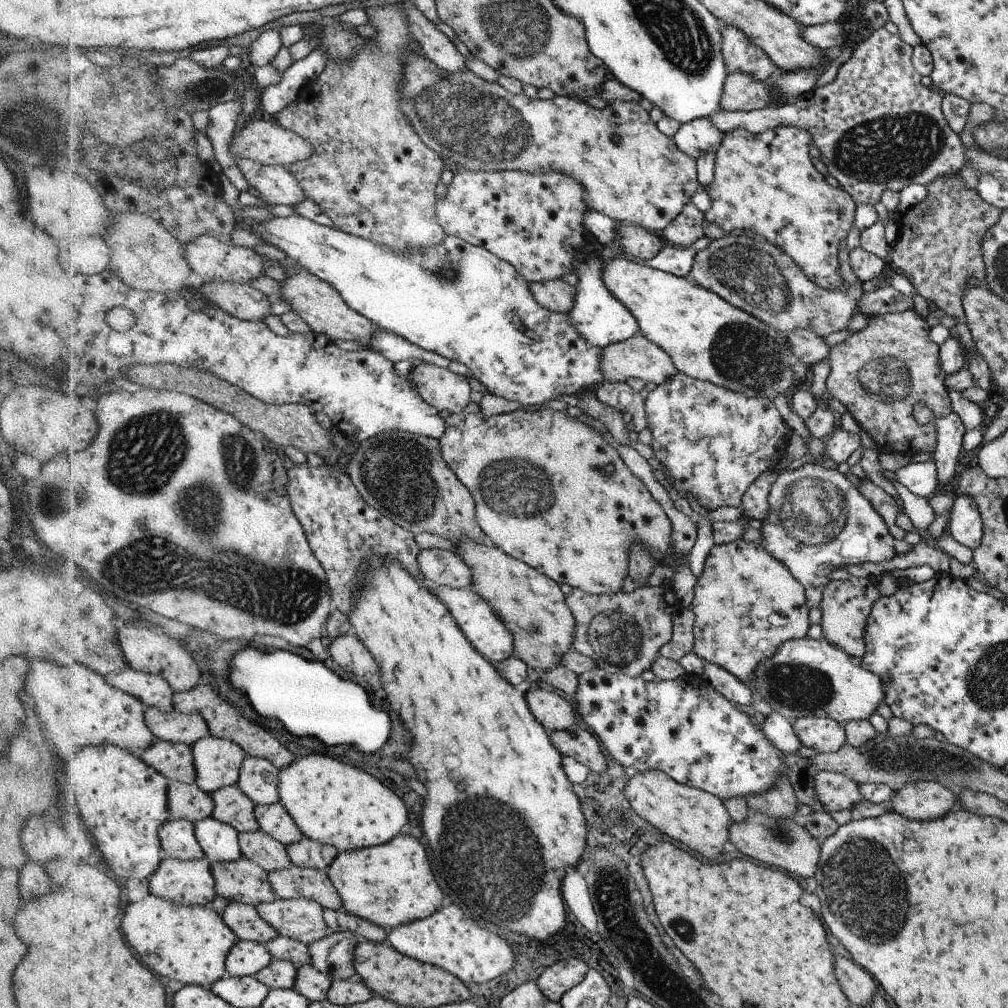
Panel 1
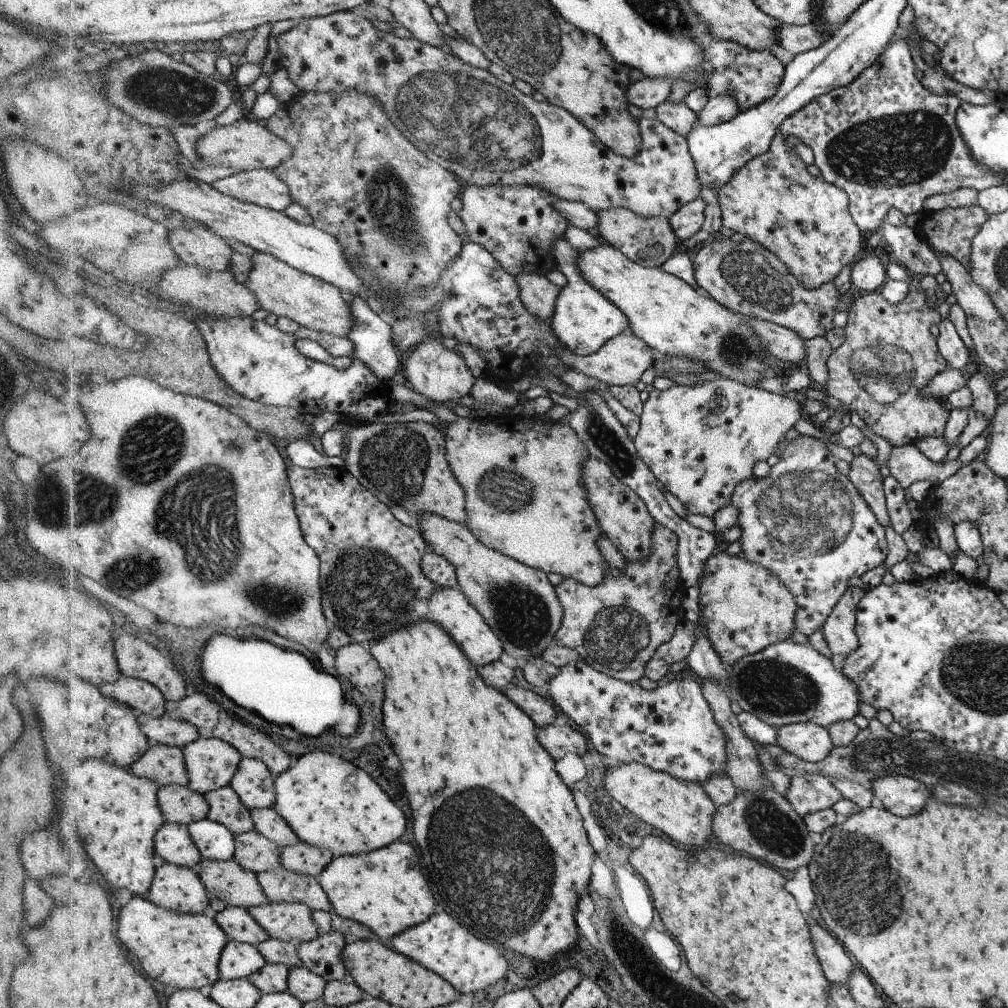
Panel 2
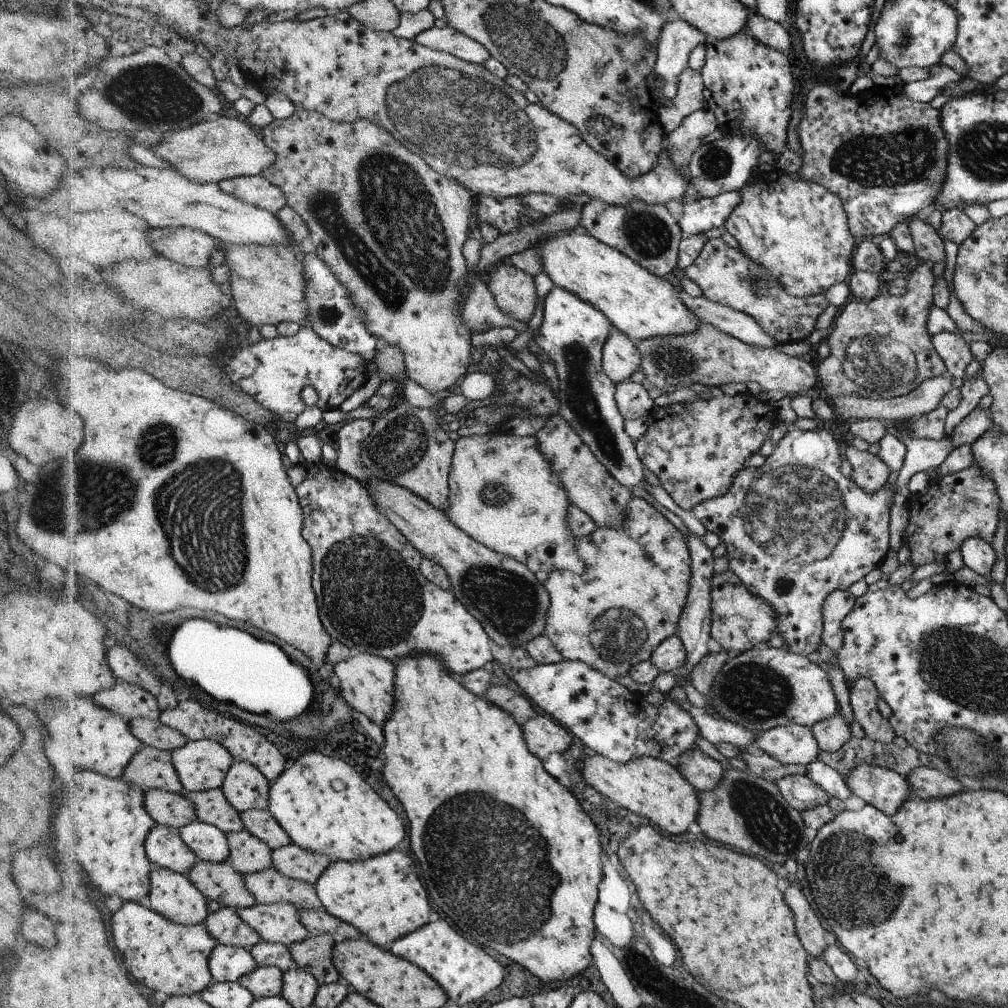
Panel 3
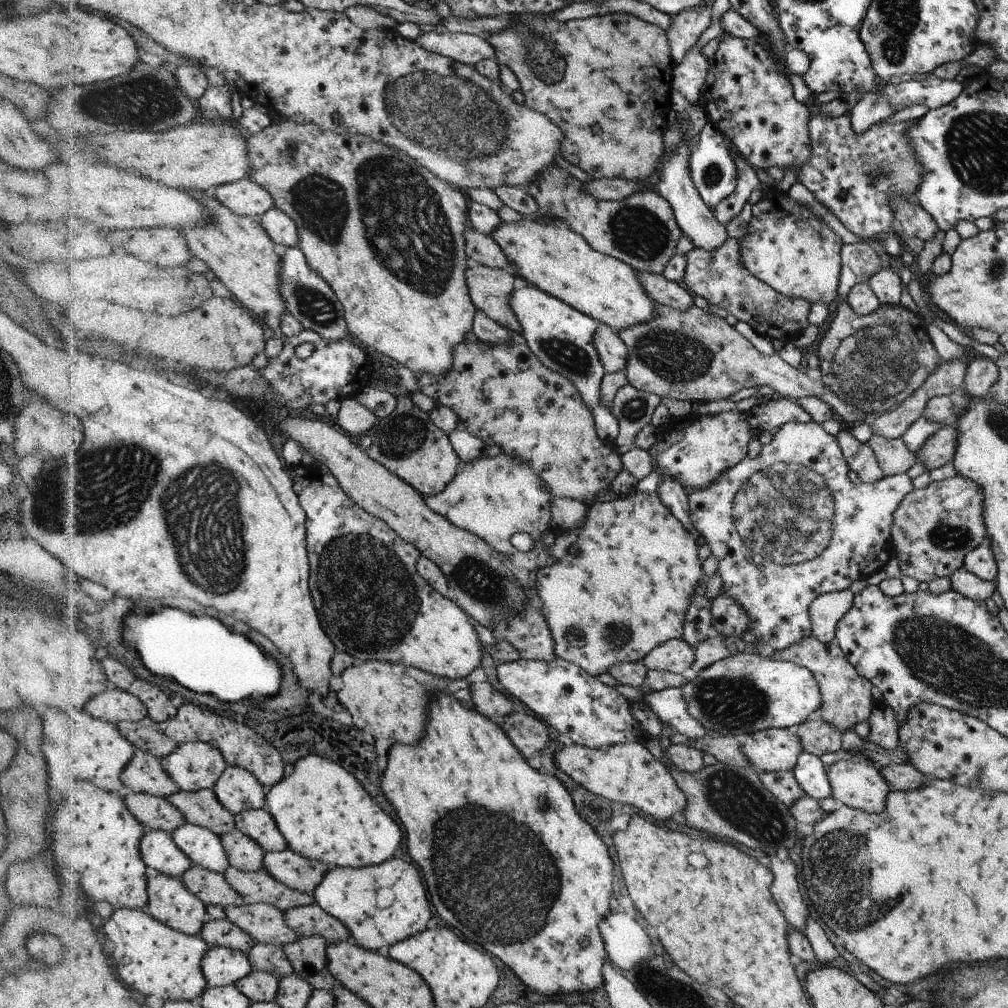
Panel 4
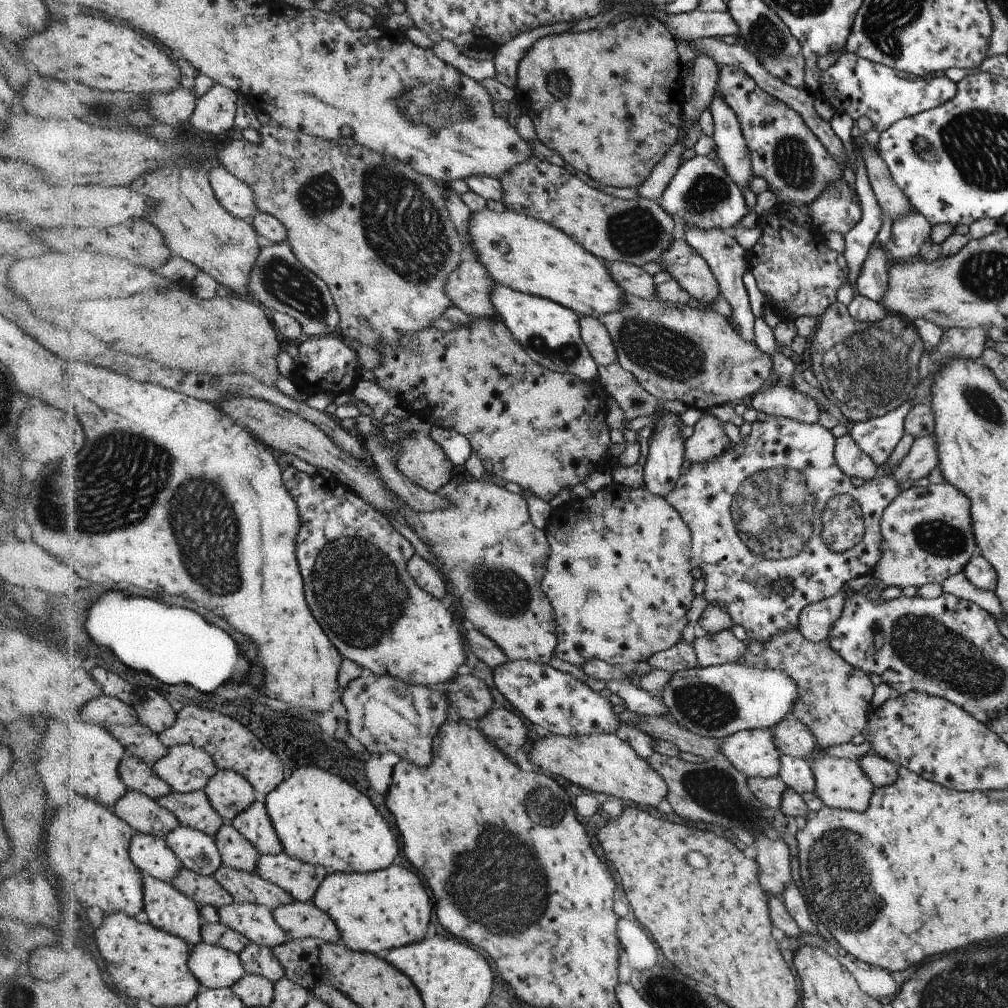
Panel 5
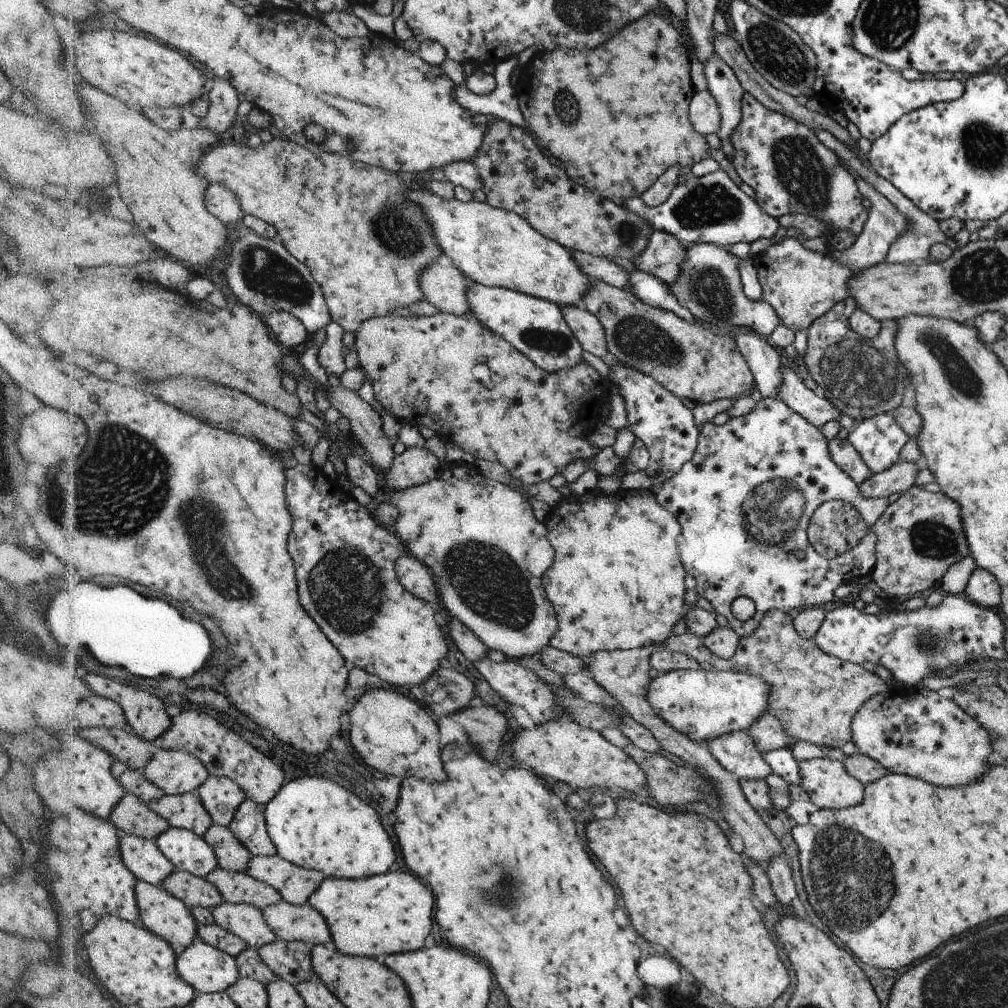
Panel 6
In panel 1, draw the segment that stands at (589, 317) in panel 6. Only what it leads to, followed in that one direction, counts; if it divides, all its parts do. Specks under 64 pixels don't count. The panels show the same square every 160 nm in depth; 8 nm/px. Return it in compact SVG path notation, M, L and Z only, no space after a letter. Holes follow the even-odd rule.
M641 332L634 333L626 340L605 347L604 353L601 354L601 369L602 374L605 375L605 381L613 383L626 381L628 378L640 378L640 380L654 382L657 385L668 381L678 372L670 355L666 354L662 347L647 339Z

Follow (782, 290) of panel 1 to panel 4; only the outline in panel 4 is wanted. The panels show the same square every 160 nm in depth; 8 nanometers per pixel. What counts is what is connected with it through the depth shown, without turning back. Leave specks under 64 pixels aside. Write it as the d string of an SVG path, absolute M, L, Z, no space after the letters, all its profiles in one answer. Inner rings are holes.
M728 238L720 248L712 252L694 247L685 255L687 266L683 278L684 288L694 296L705 298L715 310L747 323L758 335L771 342L795 341L810 325L808 314L812 302L802 298L788 298L755 278L743 266L739 244L734 238Z

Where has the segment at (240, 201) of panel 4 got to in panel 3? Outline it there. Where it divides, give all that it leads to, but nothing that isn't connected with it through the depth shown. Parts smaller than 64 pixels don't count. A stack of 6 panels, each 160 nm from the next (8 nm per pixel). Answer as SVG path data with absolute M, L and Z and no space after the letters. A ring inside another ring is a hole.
M263 175L232 178L220 182L219 186L234 198L270 212L279 214L288 205L287 193Z

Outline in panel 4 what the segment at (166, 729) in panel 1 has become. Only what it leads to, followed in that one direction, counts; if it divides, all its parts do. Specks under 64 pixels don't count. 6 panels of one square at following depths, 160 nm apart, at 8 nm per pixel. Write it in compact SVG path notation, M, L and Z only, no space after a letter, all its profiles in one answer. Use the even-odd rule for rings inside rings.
M151 717L132 723L125 722L120 726L126 738L130 739L138 749L156 754L159 758L170 757L180 746L178 740L166 734L162 723Z

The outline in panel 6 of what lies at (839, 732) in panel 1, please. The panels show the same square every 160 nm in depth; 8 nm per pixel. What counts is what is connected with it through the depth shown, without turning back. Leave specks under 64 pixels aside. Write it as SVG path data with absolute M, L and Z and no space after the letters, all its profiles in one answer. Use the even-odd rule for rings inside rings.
M746 731L723 735L704 744L716 761L738 780L762 780L773 773L753 736Z

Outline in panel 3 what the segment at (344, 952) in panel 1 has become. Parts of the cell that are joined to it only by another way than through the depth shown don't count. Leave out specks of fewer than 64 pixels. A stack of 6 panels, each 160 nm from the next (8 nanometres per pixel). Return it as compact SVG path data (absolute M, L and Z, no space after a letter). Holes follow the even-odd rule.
M322 934L291 947L299 967L314 974L319 986L339 980L333 962L333 950L337 941L337 937L332 934Z

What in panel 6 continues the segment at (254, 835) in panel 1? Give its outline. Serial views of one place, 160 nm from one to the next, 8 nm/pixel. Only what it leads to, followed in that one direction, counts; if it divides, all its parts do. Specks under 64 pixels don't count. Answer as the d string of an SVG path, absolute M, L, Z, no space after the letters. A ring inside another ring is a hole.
M214 825L205 838L217 851L221 868L233 872L249 872L254 854L242 843L231 827Z

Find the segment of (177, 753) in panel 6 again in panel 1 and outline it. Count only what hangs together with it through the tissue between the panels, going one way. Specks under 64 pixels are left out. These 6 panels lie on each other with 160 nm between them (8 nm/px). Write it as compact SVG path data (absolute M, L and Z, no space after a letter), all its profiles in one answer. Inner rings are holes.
M210 735L193 745L197 766L197 783L209 793L238 785L241 770L249 757L247 750L230 739Z

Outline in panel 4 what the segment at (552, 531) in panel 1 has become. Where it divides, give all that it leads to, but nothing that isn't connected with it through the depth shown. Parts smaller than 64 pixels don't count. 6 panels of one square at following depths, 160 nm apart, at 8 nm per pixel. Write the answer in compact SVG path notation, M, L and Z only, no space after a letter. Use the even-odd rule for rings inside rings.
M499 449L488 450L478 461L462 463L457 477L442 493L424 498L433 511L454 526L477 535L499 554L509 557L518 569L526 569L530 573L556 562L557 558L550 554L550 550L543 548L541 538L541 532L548 531L551 525L553 495L530 462L522 462L516 456L510 457ZM517 532L527 532L533 536L535 546L532 550L524 553L511 546L511 535Z

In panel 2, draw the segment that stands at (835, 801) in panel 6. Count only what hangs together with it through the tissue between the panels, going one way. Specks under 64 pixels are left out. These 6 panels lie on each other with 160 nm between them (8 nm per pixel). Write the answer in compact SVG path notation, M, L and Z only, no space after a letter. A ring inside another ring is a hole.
M906 775L878 777L868 789L882 802L886 810L899 817L918 814L932 795L925 783Z

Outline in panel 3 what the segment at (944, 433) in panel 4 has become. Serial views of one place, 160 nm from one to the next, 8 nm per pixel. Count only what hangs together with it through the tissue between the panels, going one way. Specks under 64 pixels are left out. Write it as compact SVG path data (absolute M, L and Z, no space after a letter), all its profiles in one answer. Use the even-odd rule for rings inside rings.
M980 406L974 408L966 418L964 418L954 430L950 442L952 442L952 449L964 444L973 444L984 436L987 430L993 427L991 412L989 410L980 410Z

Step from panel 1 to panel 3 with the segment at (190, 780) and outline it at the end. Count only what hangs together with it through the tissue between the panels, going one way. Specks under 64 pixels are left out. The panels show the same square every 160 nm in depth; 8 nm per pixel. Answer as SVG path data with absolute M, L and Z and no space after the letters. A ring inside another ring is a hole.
M146 745L128 766L126 782L140 784L147 790L161 789L185 795L185 787L180 772L174 762L174 751Z

